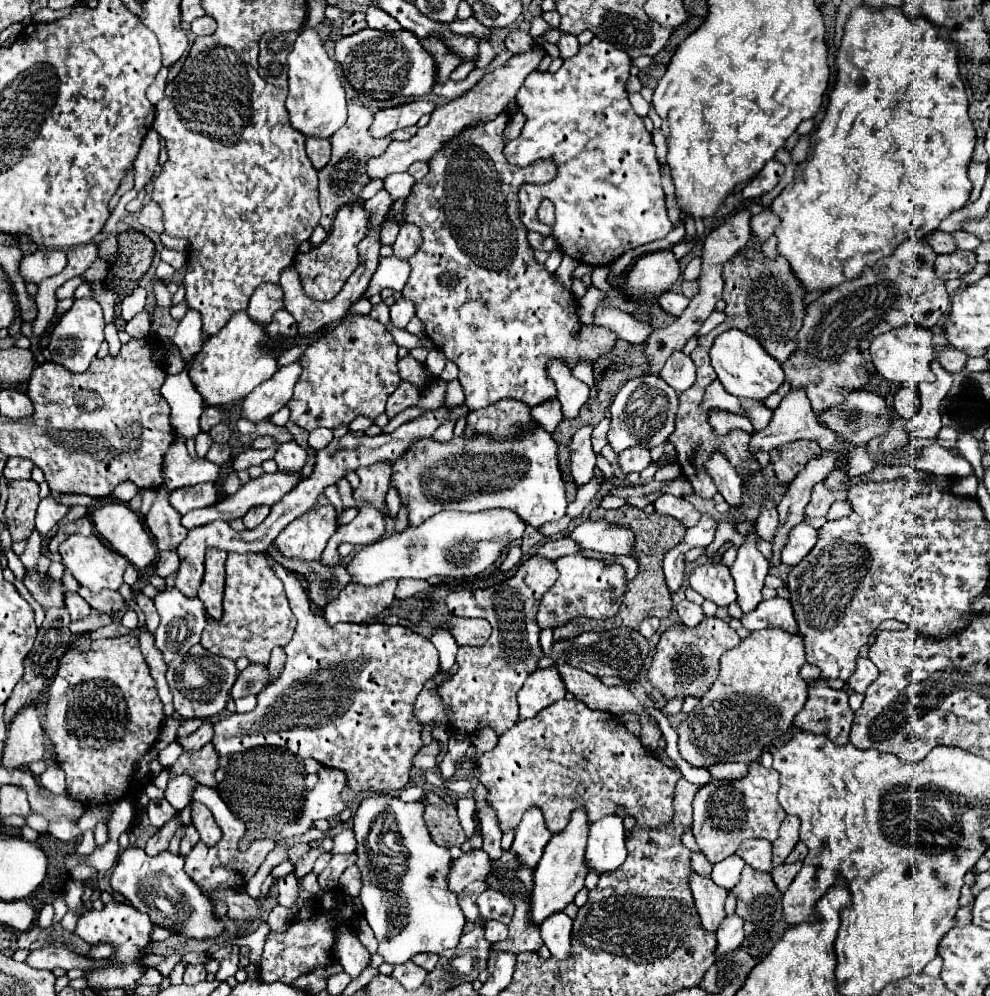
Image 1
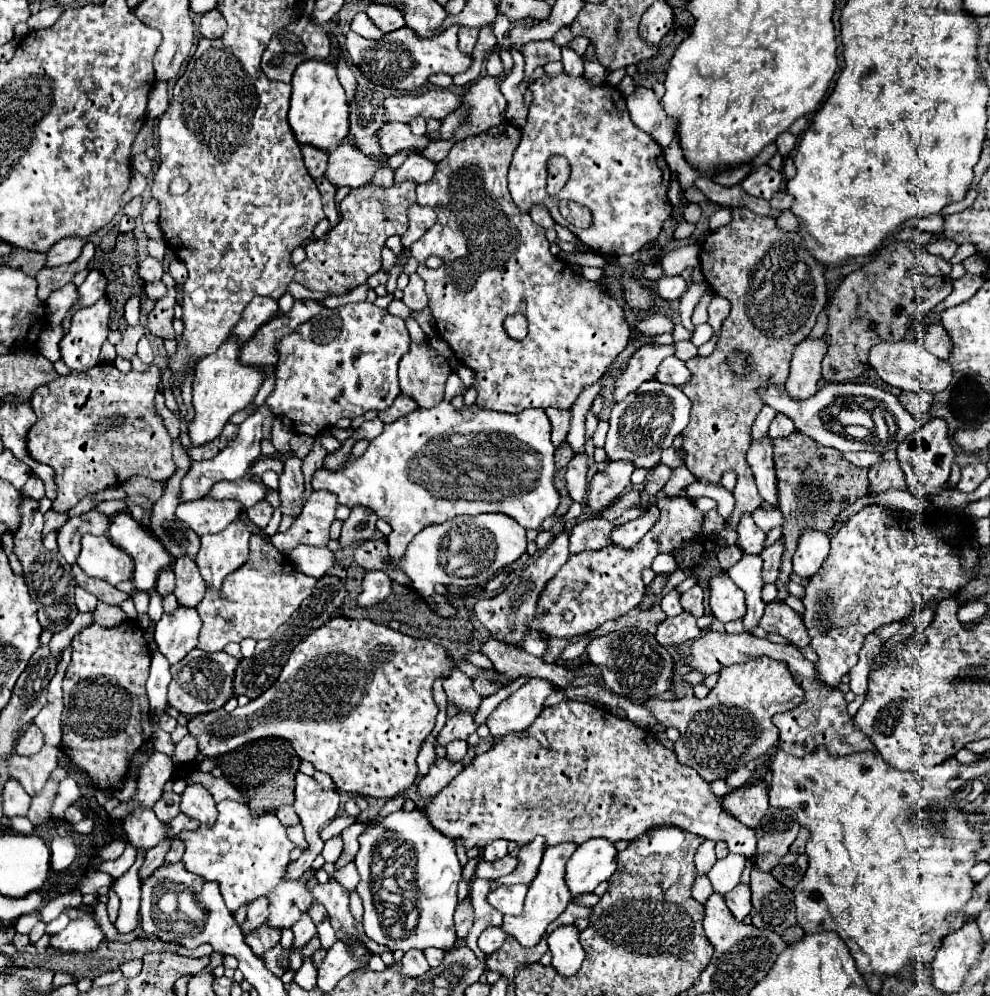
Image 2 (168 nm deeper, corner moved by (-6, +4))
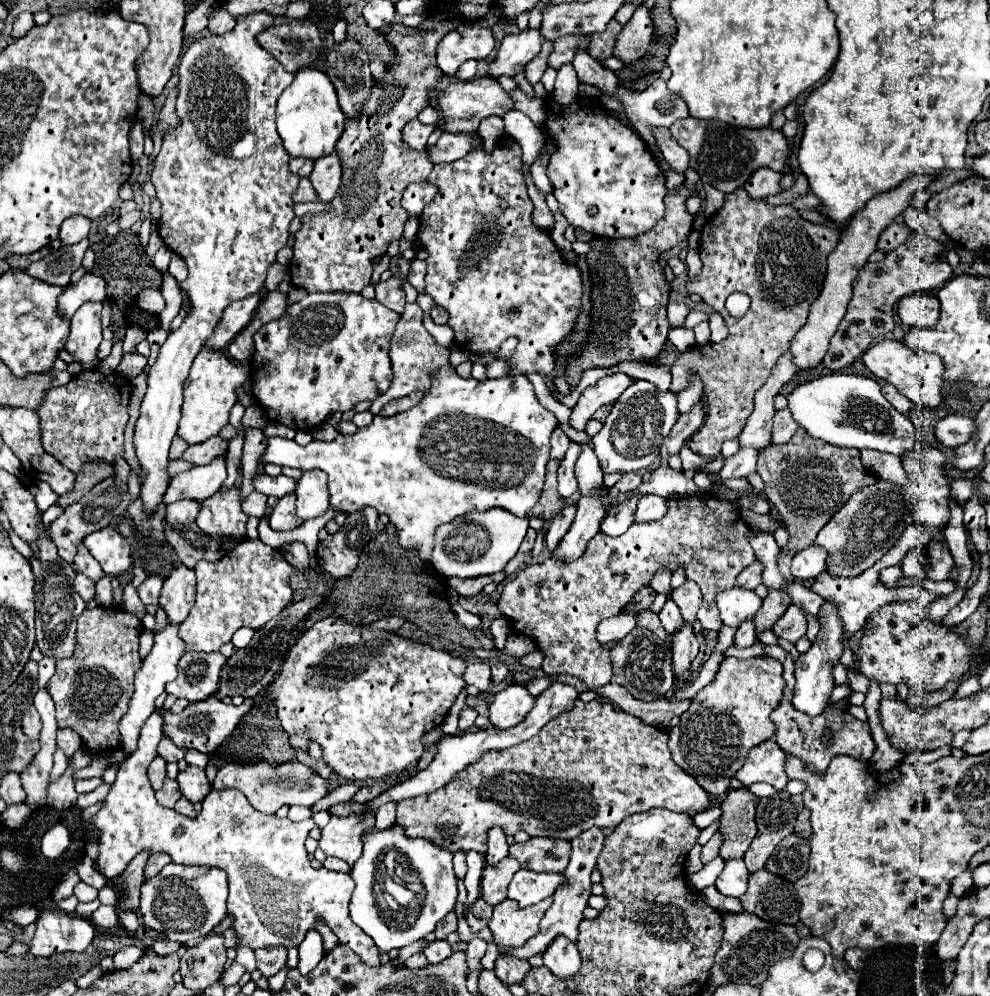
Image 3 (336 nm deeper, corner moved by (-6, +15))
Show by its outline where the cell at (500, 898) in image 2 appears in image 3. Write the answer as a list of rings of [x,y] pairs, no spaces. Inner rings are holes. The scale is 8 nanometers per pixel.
[[[520,868],[508,884],[508,898],[516,900],[520,908],[526,908],[552,896],[564,882],[566,876],[560,872],[534,872]]]

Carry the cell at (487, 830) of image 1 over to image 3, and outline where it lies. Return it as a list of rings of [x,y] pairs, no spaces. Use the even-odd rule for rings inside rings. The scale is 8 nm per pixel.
[[[494,826],[488,830],[488,852],[486,852],[486,864],[498,864],[508,856],[508,842],[502,832],[502,828]]]

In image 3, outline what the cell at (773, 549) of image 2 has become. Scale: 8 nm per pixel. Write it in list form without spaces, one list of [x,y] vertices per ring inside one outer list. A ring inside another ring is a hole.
[[[756,560],[736,576],[734,586],[740,586],[740,588],[746,588],[746,590],[756,590],[758,584],[762,584],[762,580],[760,580],[760,562]]]

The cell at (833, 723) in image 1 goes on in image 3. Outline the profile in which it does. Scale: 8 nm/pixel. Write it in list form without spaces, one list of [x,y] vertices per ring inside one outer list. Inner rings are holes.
[[[766,646],[766,656],[778,660],[784,668],[784,680],[786,680],[786,690],[784,690],[784,700],[780,702],[780,706],[772,712],[772,722],[776,724],[776,734],[774,740],[776,744],[786,752],[792,754],[796,758],[800,758],[806,766],[806,770],[814,772],[814,774],[824,774],[830,760],[844,754],[844,756],[852,756],[856,760],[868,762],[876,750],[874,740],[870,736],[870,726],[866,722],[856,720],[854,716],[850,716],[848,710],[840,710],[834,704],[830,704],[820,716],[810,718],[810,716],[800,716],[800,712],[796,712],[790,704],[792,700],[792,684],[794,680],[794,660],[790,658],[790,654],[780,648],[780,646]]]

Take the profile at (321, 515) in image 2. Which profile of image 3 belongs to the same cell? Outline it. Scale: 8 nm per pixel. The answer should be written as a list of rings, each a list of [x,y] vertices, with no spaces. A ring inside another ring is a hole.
[[[308,470],[302,474],[296,486],[296,508],[302,520],[316,518],[328,510],[328,484],[320,470]]]

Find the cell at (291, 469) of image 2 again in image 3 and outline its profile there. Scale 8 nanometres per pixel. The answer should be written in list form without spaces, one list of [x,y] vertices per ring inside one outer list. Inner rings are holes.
[[[284,496],[284,500],[278,500],[270,514],[270,526],[274,530],[294,530],[302,526],[302,520],[296,518],[296,496]]]

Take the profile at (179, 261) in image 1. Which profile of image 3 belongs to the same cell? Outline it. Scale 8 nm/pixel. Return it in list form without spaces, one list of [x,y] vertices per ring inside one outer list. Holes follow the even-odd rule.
[[[172,256],[168,272],[170,272],[178,282],[184,282],[184,280],[186,280],[186,276],[188,276],[188,268],[186,268],[184,260],[180,260],[180,256]]]

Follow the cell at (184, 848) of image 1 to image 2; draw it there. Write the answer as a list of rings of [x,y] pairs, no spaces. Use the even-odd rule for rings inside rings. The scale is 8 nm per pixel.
[[[174,839],[172,847],[170,847],[168,855],[166,855],[166,863],[176,863],[176,861],[182,859],[182,855],[184,855],[184,841],[182,839]]]

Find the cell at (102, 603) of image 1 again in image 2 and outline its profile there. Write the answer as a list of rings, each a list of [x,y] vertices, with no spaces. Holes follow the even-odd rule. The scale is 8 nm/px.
[[[72,565],[72,571],[74,571],[74,579],[80,587],[84,587],[86,591],[90,591],[92,595],[98,597],[98,601],[104,601],[108,605],[120,605],[124,599],[128,599],[128,593],[116,589],[114,585],[110,583],[104,583],[100,579],[92,579],[92,577],[86,577],[84,571],[80,571],[78,565]]]

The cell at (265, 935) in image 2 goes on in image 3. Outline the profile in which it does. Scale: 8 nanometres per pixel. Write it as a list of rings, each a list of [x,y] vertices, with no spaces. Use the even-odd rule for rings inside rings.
[[[286,948],[260,950],[256,952],[256,960],[258,960],[258,970],[262,972],[262,976],[270,978],[286,966]]]

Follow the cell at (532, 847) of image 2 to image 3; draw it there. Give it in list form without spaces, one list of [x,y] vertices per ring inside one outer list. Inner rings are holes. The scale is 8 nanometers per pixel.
[[[502,860],[496,866],[486,866],[482,872],[482,894],[480,898],[490,906],[496,906],[506,900],[506,888],[512,876],[520,870],[518,860]]]

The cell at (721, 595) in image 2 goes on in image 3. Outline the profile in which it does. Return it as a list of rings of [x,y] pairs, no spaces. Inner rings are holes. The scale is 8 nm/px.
[[[742,588],[718,592],[716,602],[722,622],[730,628],[738,628],[744,620],[752,620],[762,604],[762,600],[754,592],[744,592]]]

